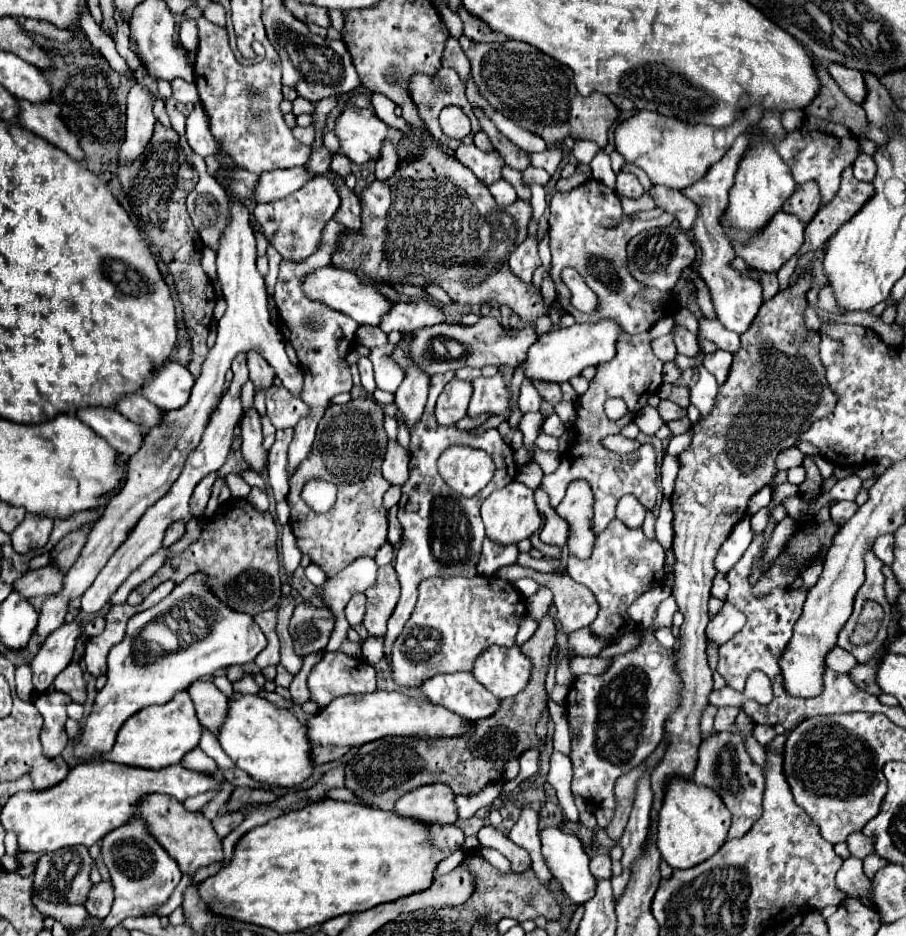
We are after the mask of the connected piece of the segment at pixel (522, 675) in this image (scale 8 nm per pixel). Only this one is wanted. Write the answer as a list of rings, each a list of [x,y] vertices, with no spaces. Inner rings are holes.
[[[487,647],[477,655],[471,675],[499,699],[513,697],[525,689],[531,661],[519,647]]]

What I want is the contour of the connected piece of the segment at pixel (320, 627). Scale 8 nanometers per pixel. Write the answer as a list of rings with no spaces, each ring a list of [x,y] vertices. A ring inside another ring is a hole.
[[[309,603],[297,605],[289,623],[295,653],[305,657],[309,653],[321,651],[329,641],[333,623],[335,619],[327,609],[317,609]]]

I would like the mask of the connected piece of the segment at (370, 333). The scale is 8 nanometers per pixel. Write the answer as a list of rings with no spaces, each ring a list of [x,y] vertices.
[[[361,325],[361,327],[357,329],[355,339],[357,339],[361,345],[369,347],[369,349],[373,349],[373,347],[385,347],[385,345],[389,343],[389,341],[387,341],[387,335],[385,335],[381,329],[369,327],[369,325]]]

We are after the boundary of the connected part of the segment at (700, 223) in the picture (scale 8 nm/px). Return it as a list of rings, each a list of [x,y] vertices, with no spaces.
[[[749,135],[737,137],[737,141],[729,147],[729,151],[717,163],[713,163],[713,167],[695,185],[681,189],[681,193],[685,197],[693,199],[693,203],[697,203],[697,207],[699,207],[693,231],[695,231],[695,241],[699,243],[699,247],[703,251],[701,277],[711,291],[711,301],[715,305],[717,319],[725,329],[731,329],[731,331],[737,331],[737,333],[745,333],[747,327],[751,325],[751,321],[755,319],[759,307],[763,305],[763,291],[761,291],[759,283],[747,279],[745,275],[741,275],[739,271],[729,267],[729,261],[735,259],[735,253],[733,253],[733,249],[731,249],[731,245],[729,245],[729,241],[727,241],[727,237],[725,237],[725,233],[719,225],[719,219],[721,219],[721,213],[723,213],[723,209],[729,201],[727,193],[733,187],[737,165],[741,161],[745,149],[749,147],[749,143],[751,143]]]

